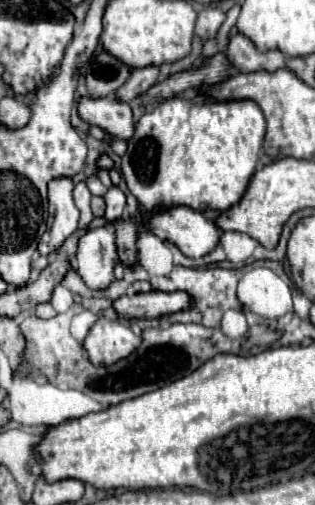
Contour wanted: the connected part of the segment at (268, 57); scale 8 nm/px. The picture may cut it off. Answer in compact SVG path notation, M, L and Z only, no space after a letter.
M240 33L230 39L228 59L230 59L232 67L242 71L242 73L262 71L262 69L276 71L276 69L282 69L286 65L286 57L284 57L282 51L274 49L274 51L260 53L256 49L256 45L248 37L244 37Z

